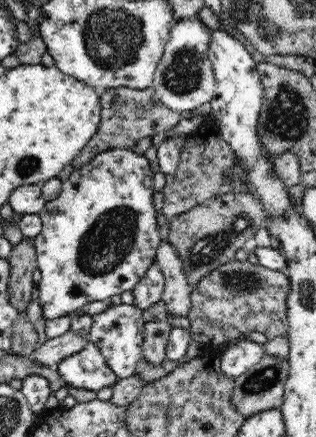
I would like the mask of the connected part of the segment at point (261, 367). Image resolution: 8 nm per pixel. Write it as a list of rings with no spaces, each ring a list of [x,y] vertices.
[[[264,354],[264,357],[256,365],[253,365],[248,371],[245,371],[234,380],[231,402],[235,410],[240,415],[248,417],[270,408],[280,409],[284,395],[283,385],[288,370],[288,359],[283,361],[283,359]]]

